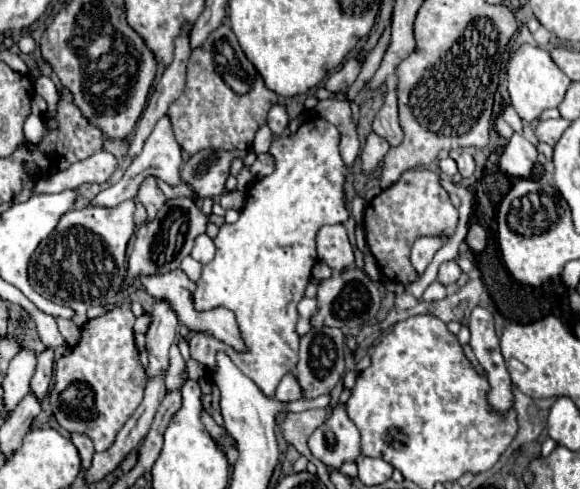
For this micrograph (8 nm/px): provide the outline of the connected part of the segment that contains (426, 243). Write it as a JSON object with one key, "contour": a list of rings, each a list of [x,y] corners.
{"contour":[[[420,237],[414,245],[412,245],[412,255],[410,255],[410,263],[414,267],[414,271],[418,275],[424,273],[424,269],[430,265],[434,253],[444,245],[442,237]]]}

